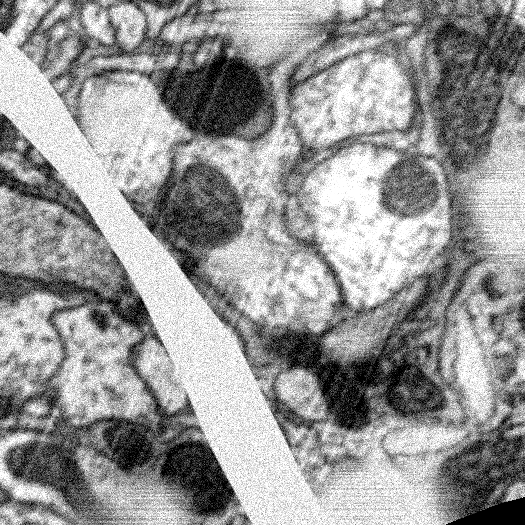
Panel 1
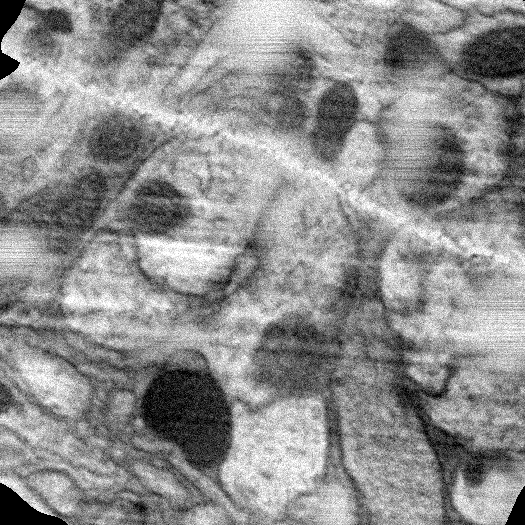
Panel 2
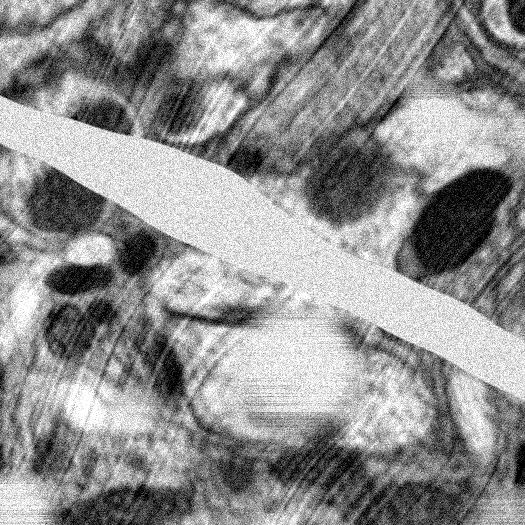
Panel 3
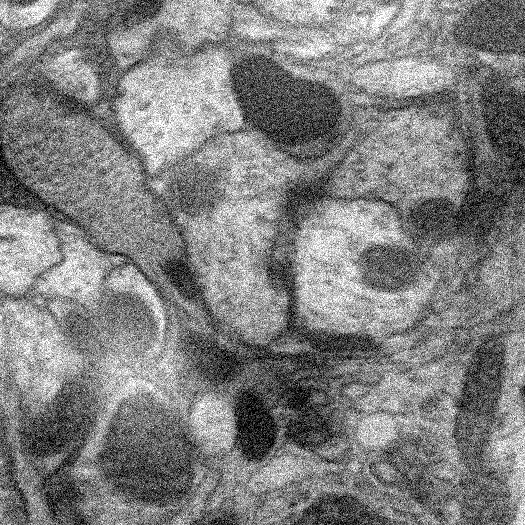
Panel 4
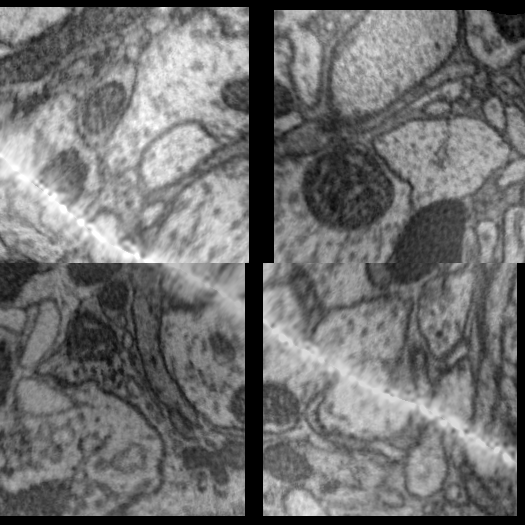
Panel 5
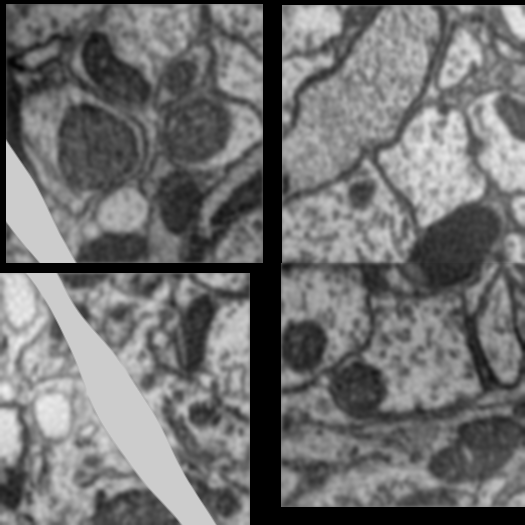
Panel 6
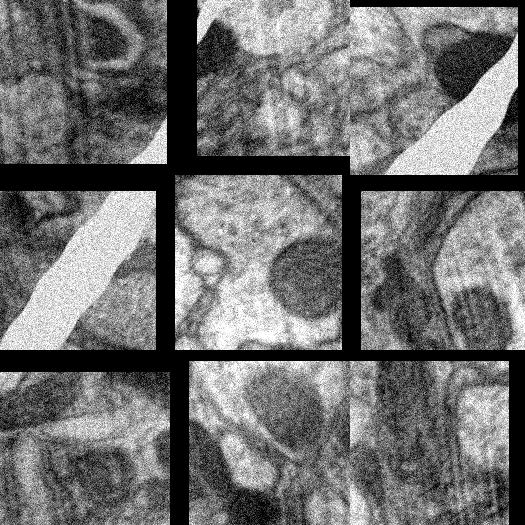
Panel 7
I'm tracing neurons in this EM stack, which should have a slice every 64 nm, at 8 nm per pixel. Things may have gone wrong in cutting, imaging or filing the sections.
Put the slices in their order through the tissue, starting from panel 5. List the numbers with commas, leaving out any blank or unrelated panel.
5, 7, 1, 2, 3, 4, 6

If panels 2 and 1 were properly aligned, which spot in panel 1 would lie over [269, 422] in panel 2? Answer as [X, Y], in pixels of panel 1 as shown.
[160, 150]

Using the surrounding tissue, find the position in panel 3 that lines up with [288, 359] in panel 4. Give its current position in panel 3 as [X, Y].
[139, 309]

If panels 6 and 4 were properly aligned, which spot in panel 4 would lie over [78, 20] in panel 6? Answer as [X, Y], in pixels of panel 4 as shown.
[3, 458]

